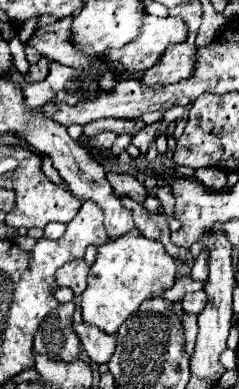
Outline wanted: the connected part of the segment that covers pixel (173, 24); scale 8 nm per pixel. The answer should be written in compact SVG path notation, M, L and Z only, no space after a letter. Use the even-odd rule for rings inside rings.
M148 16L144 18L144 30L132 42L128 42L128 46L120 50L108 50L106 58L126 66L130 74L144 72L158 62L160 54L168 46L176 42L184 42L188 34L186 28L188 26L184 26L180 18Z

